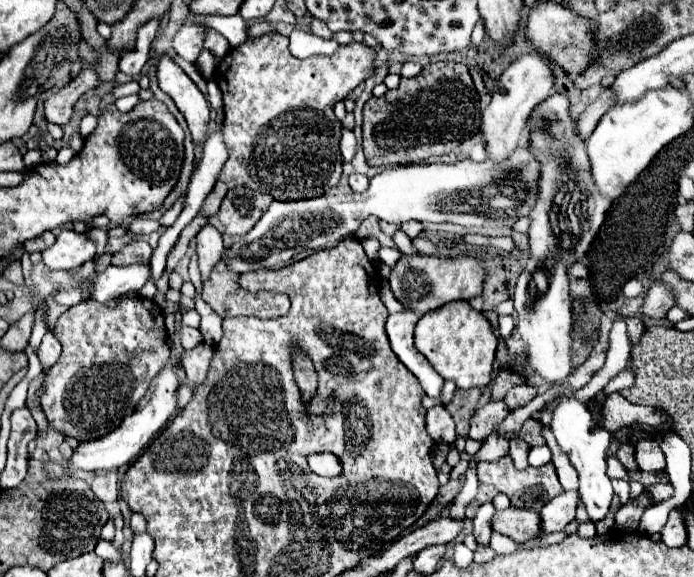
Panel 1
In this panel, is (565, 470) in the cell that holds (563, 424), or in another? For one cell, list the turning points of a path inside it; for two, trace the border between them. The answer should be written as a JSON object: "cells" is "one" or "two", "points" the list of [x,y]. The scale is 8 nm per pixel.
{"cells":"two","points":[[550,426],[559,446],[564,450],[564,453],[568,454],[571,464],[576,468],[576,473],[578,473],[579,477],[578,491]]}

